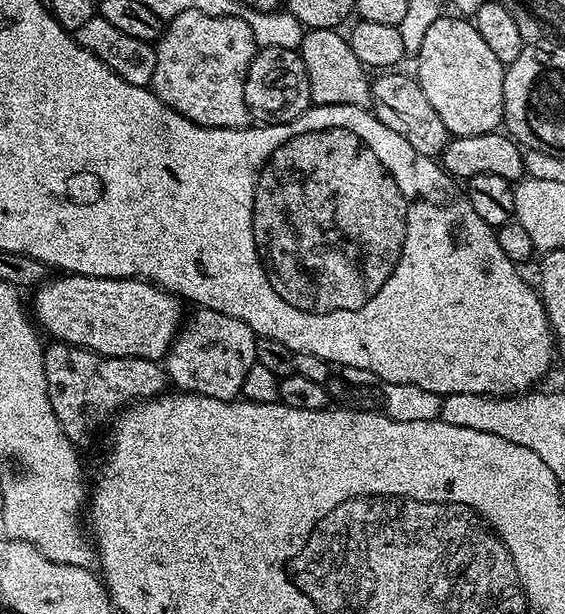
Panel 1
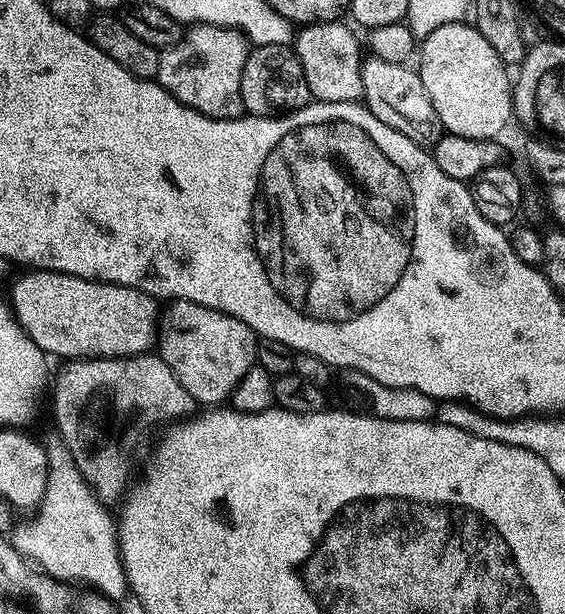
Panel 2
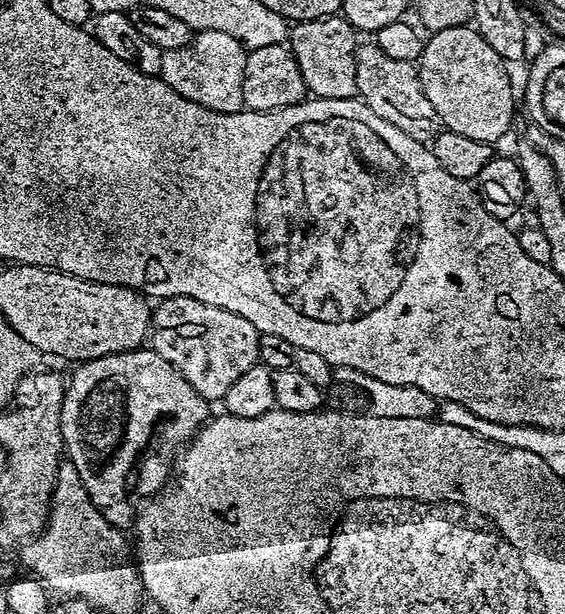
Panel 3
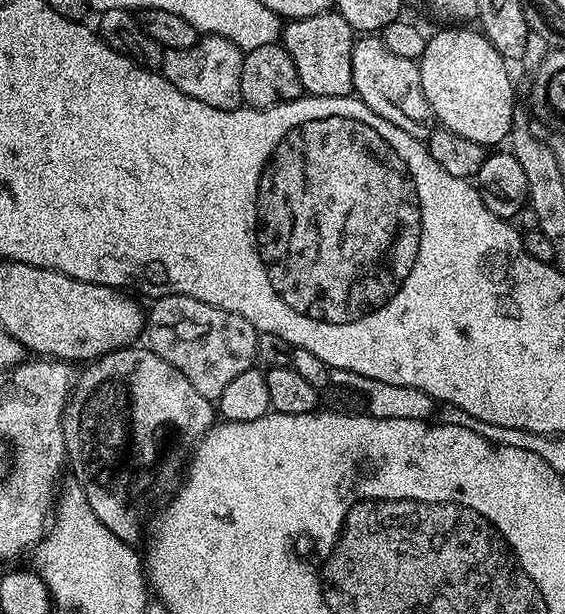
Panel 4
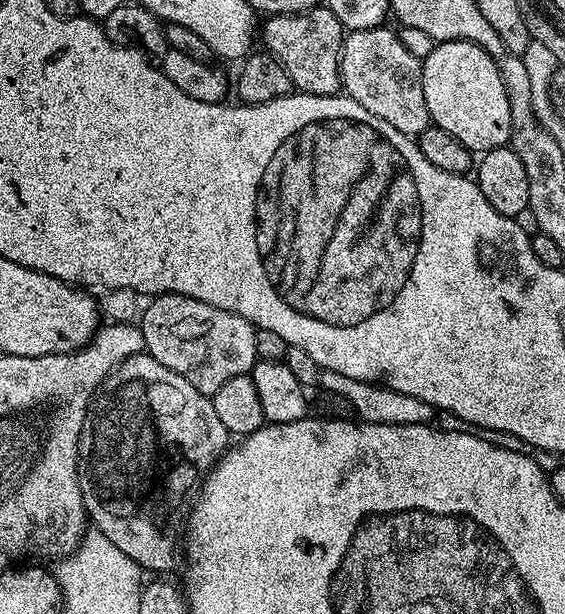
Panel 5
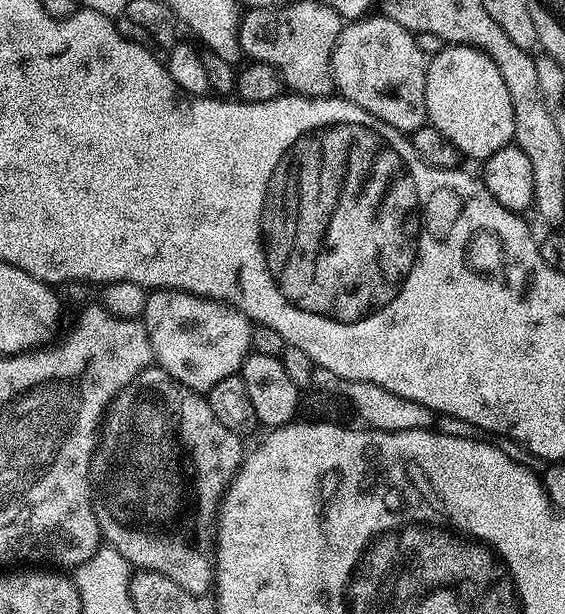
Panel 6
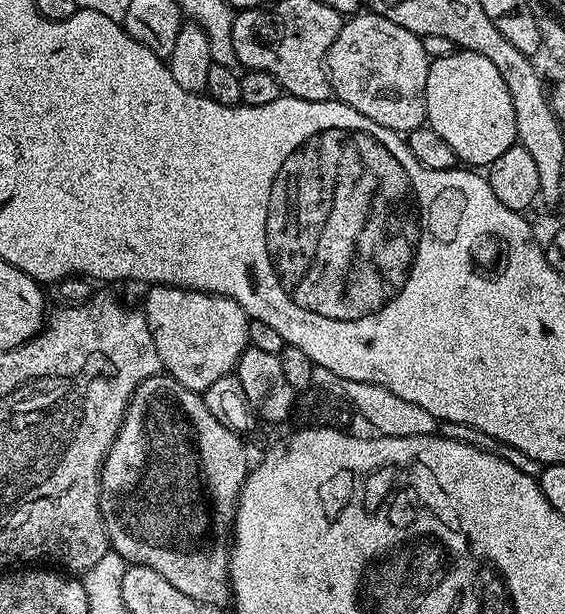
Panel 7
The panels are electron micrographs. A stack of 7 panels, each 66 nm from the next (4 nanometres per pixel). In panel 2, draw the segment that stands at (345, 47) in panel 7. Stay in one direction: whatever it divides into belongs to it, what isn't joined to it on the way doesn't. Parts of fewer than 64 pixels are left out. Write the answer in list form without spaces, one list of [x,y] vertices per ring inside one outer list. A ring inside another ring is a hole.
[[[375,58],[365,59],[362,86],[364,107],[374,114],[374,118],[378,118],[378,122],[386,122],[386,126],[398,130],[398,134],[406,134],[410,142],[430,150],[445,135],[444,123],[438,118],[438,110],[434,110],[434,102],[430,102],[430,94],[426,94],[426,86],[422,86],[422,78],[415,67]]]

